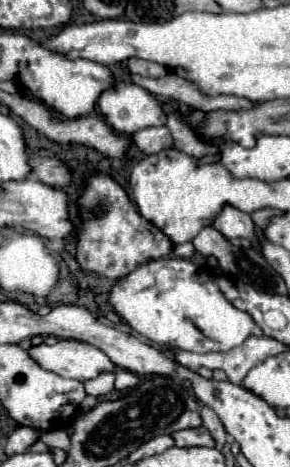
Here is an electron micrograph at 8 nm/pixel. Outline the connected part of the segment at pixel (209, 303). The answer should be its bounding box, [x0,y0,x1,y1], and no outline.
[109,257,263,353]

